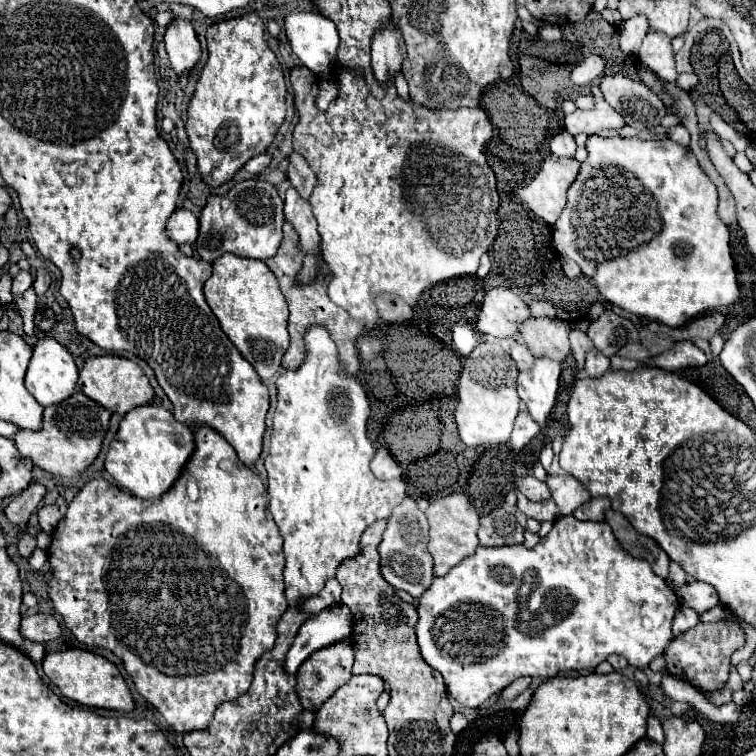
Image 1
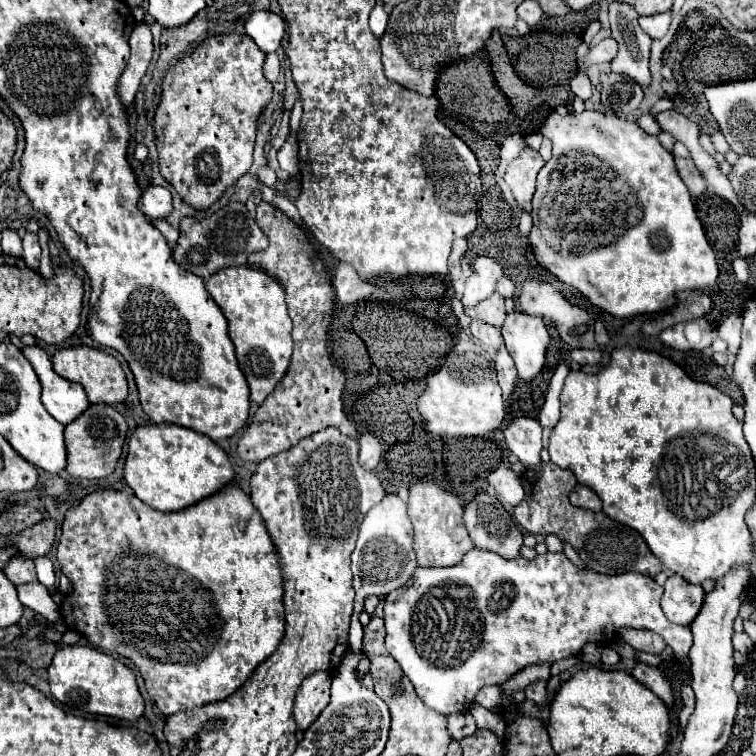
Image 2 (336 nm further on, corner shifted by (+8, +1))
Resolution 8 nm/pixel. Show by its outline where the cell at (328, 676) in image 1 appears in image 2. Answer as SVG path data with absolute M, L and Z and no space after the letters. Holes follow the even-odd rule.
M325 672L311 674L303 680L303 684L297 690L295 708L293 708L297 730L309 728L311 722L329 704L329 688L331 688L331 676Z

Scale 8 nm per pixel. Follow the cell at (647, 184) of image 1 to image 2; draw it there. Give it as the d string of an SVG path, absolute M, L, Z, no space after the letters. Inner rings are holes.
M595 110L567 116L551 112L541 132L553 142L553 154L537 176L529 242L535 260L545 270L577 288L595 308L617 318L665 312L673 308L677 290L713 286L719 274L715 254L705 238L691 194L675 170L673 156L655 136L649 136L631 120Z

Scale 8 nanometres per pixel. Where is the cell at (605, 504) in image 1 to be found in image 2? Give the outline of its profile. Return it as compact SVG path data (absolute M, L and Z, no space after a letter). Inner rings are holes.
M577 484L571 490L569 498L571 498L571 504L577 506L577 508L591 510L591 512L601 512L601 500L599 500L599 496L591 488L587 488L583 484Z

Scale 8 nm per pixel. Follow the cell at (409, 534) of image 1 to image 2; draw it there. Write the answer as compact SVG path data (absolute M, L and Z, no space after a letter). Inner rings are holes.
M387 494L377 506L373 506L359 528L359 540L351 556L351 572L353 572L353 588L355 589L354 613L351 616L349 641L356 641L355 652L362 658L361 641L363 627L359 622L359 614L363 608L363 598L367 594L375 594L379 598L387 596L391 590L401 588L417 566L413 552L413 526L407 516L405 502L397 494Z

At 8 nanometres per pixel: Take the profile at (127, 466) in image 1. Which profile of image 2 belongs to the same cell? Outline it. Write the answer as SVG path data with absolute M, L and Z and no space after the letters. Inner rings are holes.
M149 424L139 426L129 436L125 482L151 508L175 512L217 494L221 488L235 484L237 478L225 450L207 436L175 424Z

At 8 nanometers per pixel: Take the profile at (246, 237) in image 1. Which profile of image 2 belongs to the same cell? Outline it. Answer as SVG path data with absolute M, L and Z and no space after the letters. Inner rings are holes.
M229 202L223 210L215 212L207 220L183 218L179 232L181 236L173 250L173 260L177 260L177 264L183 266L187 272L193 272L195 276L201 276L205 280L223 268L247 264L247 256L251 252L259 252L269 244L267 236L261 232L257 222L249 216L247 206L241 202Z

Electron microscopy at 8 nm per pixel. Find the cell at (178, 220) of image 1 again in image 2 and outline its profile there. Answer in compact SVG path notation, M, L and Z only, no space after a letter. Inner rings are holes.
M149 184L147 188L143 188L139 210L147 218L167 218L171 214L171 210L173 210L171 192L167 188L163 188L163 186Z

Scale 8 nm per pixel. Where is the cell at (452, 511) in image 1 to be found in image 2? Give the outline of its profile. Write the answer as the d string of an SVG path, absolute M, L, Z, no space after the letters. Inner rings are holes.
M417 482L409 488L407 512L415 528L415 554L419 566L455 566L473 548L467 528L461 520L463 506L455 494L441 490L433 482Z

